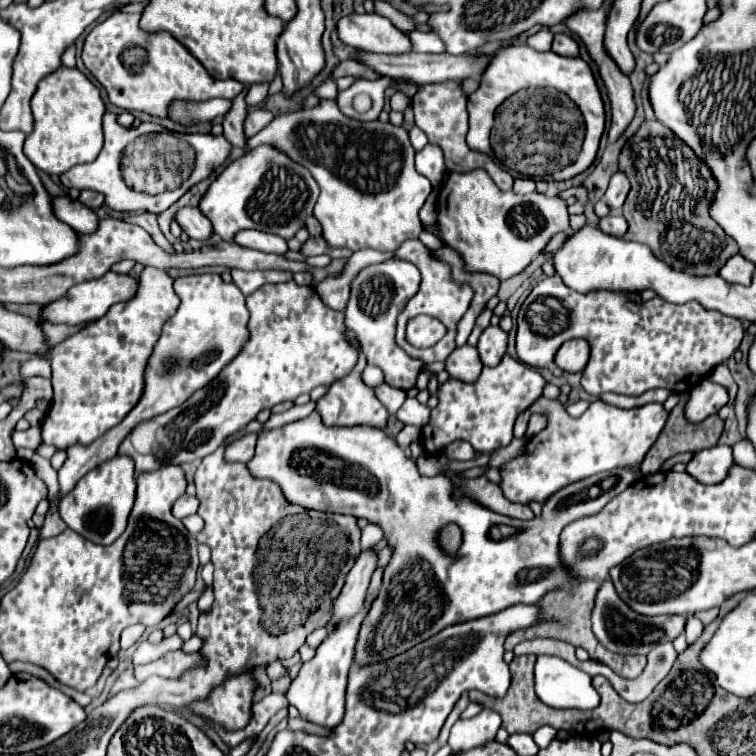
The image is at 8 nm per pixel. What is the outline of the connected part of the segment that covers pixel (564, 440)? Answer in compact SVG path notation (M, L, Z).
M544 397L538 399L530 411L548 415L546 429L528 441L528 451L522 457L516 457L500 467L500 487L504 497L512 503L524 505L530 501L544 503L552 493L574 481L618 467L628 467L636 477L642 477L640 465L670 415L658 403L648 403L636 409L620 409L604 401L594 401L578 419L574 419L564 411L560 401Z

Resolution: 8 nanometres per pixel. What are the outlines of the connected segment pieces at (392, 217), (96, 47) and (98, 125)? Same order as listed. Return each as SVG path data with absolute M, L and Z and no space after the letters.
M322 101L314 109L302 109L296 113L286 113L272 119L260 133L246 141L248 149L256 145L270 143L280 147L286 155L292 155L296 163L310 169L320 185L320 199L314 207L314 217L322 225L322 239L328 247L346 247L350 251L376 249L376 251L396 251L400 243L416 239L422 231L418 211L430 193L430 181L414 169L414 147L408 139L406 129L394 127L392 123L360 123L348 119L340 113L336 101Z
M114 11L106 21L96 25L82 51L86 69L104 85L110 103L130 113L148 113L154 117L168 117L168 105L174 99L208 101L212 97L234 99L242 93L244 85L238 81L220 81L208 75L202 63L184 49L170 33L154 31L148 33L140 27L142 13Z
M60 67L38 83L32 97L34 131L24 141L24 153L36 169L48 175L62 175L74 165L92 163L104 143L102 117L106 113L100 91L78 69Z

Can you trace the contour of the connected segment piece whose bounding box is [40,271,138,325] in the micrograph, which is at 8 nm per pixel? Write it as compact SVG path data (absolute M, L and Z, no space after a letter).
M108 271L104 277L94 279L94 281L84 281L74 285L72 289L68 289L68 293L48 305L44 305L40 309L40 321L42 323L64 323L64 325L82 325L88 321L96 321L102 315L106 315L106 311L114 305L114 303L122 303L128 301L134 293L136 293L138 281L132 279L130 275L120 275L114 271Z

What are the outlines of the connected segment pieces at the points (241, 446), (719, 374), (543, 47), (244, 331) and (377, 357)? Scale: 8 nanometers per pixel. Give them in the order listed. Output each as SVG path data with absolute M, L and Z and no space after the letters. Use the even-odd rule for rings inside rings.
M248 433L248 435L240 437L238 441L234 441L234 443L226 449L226 457L228 457L230 461L246 463L246 461L252 459L252 455L254 455L254 445L256 445L256 433Z
M722 363L716 366L708 375L708 378L715 383L724 385L724 387L728 389L729 401L727 404L732 404L736 398L738 386L735 383L727 365Z
M542 27L538 33L528 37L528 45L538 49L538 51L550 51L552 49L552 39L554 39L554 35L550 33L550 29Z
M202 273L202 275L184 275L174 281L174 289L182 299L176 315L168 319L162 329L160 341L154 347L148 371L146 371L146 387L140 403L126 415L126 419L110 429L106 435L96 439L92 445L76 445L68 447L68 459L58 471L60 495L56 501L68 495L76 487L76 483L100 463L112 459L118 451L118 445L124 441L130 431L156 415L166 413L172 407L184 403L194 391L206 387L220 371L236 359L242 347L250 339L250 311L242 297L242 291L234 283L224 283L216 273Z
M388 259L380 265L372 265L372 267L364 269L352 281L350 301L344 309L346 327L356 333L368 365L380 367L384 373L384 383L398 387L398 389L410 389L416 383L416 377L422 369L422 361L412 359L394 341L396 319L398 319L400 311L406 307L406 303L416 295L418 285L420 285L420 275L412 263Z

